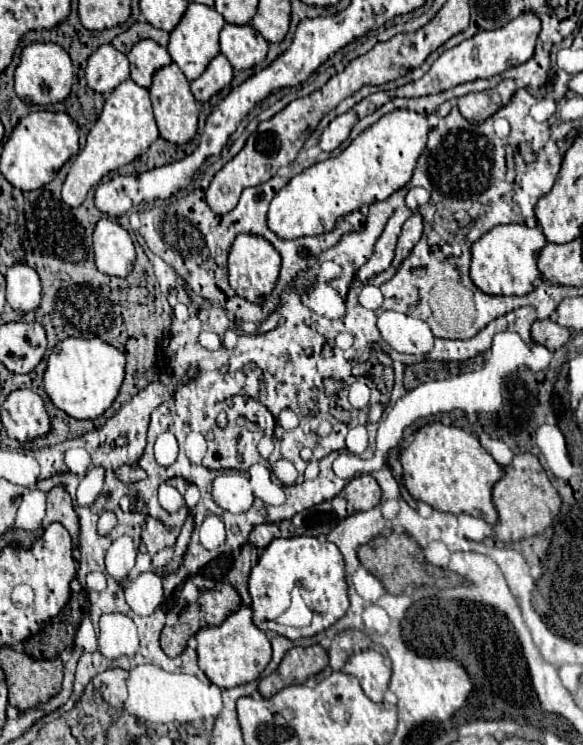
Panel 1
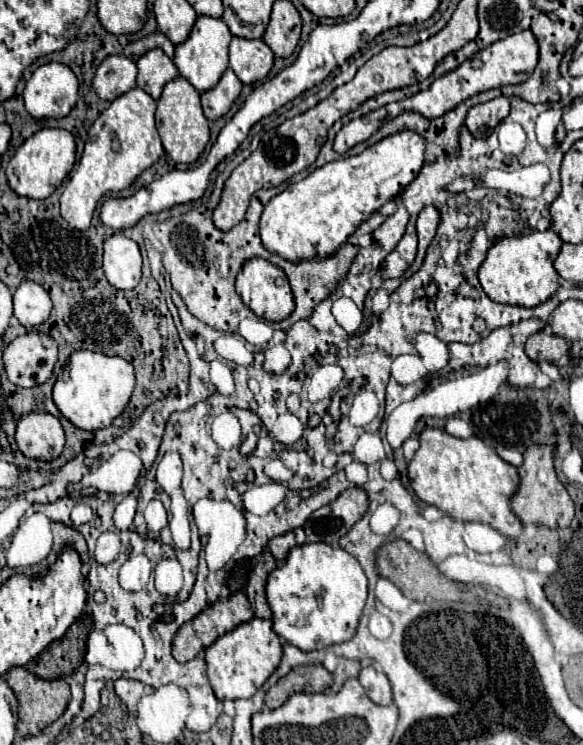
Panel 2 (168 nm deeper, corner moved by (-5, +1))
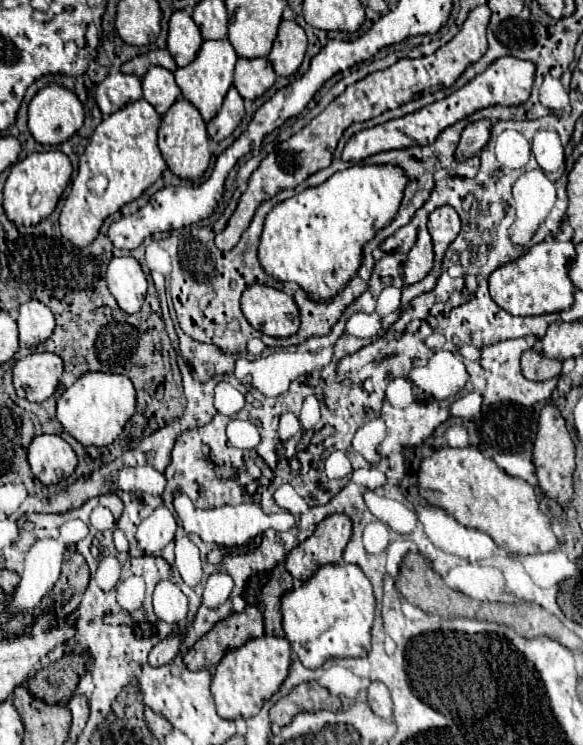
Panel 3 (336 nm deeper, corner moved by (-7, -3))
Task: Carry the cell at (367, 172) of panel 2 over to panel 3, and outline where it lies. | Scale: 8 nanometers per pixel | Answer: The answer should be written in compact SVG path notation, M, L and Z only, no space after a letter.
M356 164L276 204L266 216L258 246L262 268L280 282L296 282L314 300L330 300L356 274L362 246L396 216L408 182L402 166Z

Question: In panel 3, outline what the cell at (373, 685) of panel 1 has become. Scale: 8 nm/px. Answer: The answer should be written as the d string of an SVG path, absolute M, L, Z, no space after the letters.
M370 682L368 686L368 704L374 714L382 718L392 718L392 698L390 690L382 682Z

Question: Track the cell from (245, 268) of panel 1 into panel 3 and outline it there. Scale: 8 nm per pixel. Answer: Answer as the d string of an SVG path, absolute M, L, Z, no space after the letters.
M258 282L242 292L242 312L256 330L276 338L292 336L300 326L300 310L294 298Z

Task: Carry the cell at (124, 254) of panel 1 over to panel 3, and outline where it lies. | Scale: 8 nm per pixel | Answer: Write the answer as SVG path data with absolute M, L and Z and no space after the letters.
M132 256L112 258L106 270L106 282L124 312L134 314L140 310L148 284L138 260Z

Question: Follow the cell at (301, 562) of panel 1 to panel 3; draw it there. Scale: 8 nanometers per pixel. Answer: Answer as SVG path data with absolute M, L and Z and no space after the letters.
M322 564L312 578L282 594L282 628L292 652L306 668L320 668L328 658L366 656L376 600L372 584L356 564Z

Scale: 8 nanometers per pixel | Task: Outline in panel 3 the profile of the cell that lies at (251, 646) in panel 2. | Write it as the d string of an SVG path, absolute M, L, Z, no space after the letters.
M278 636L252 638L246 644L228 650L216 664L216 672L212 676L212 696L216 700L218 714L228 720L236 716L254 716L262 708L264 700L268 700L280 688L288 676L290 662L290 642Z

